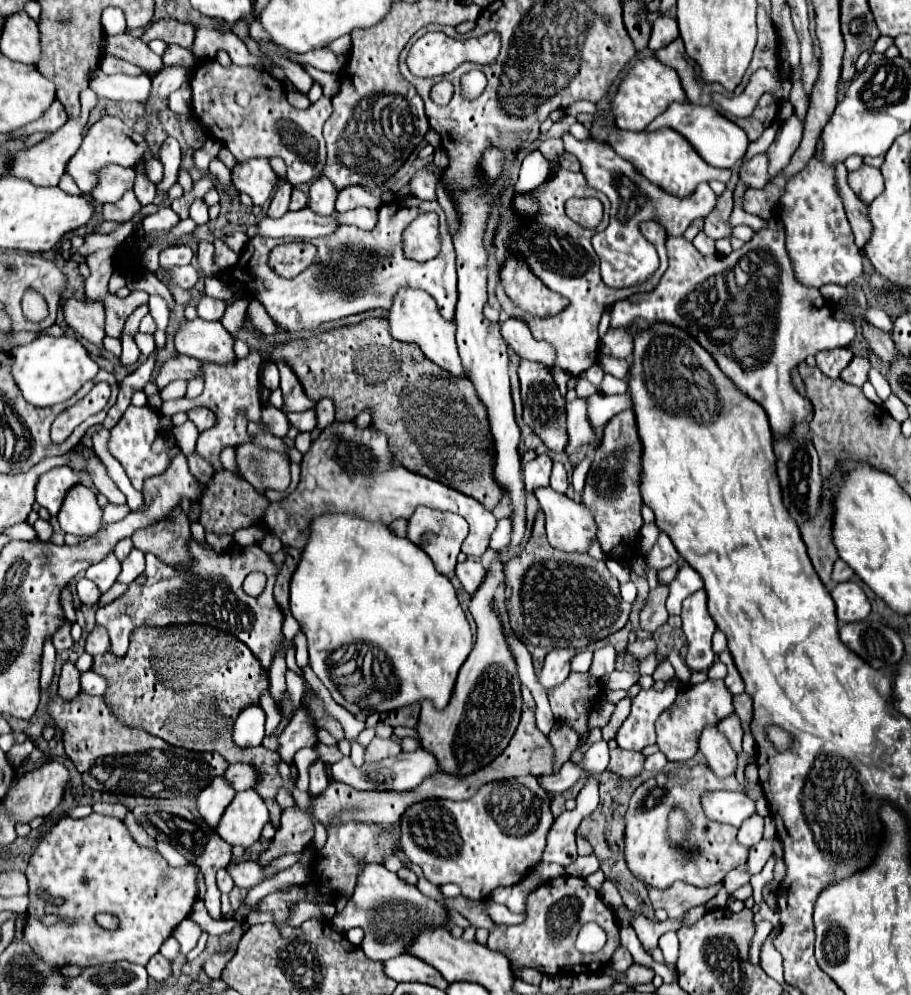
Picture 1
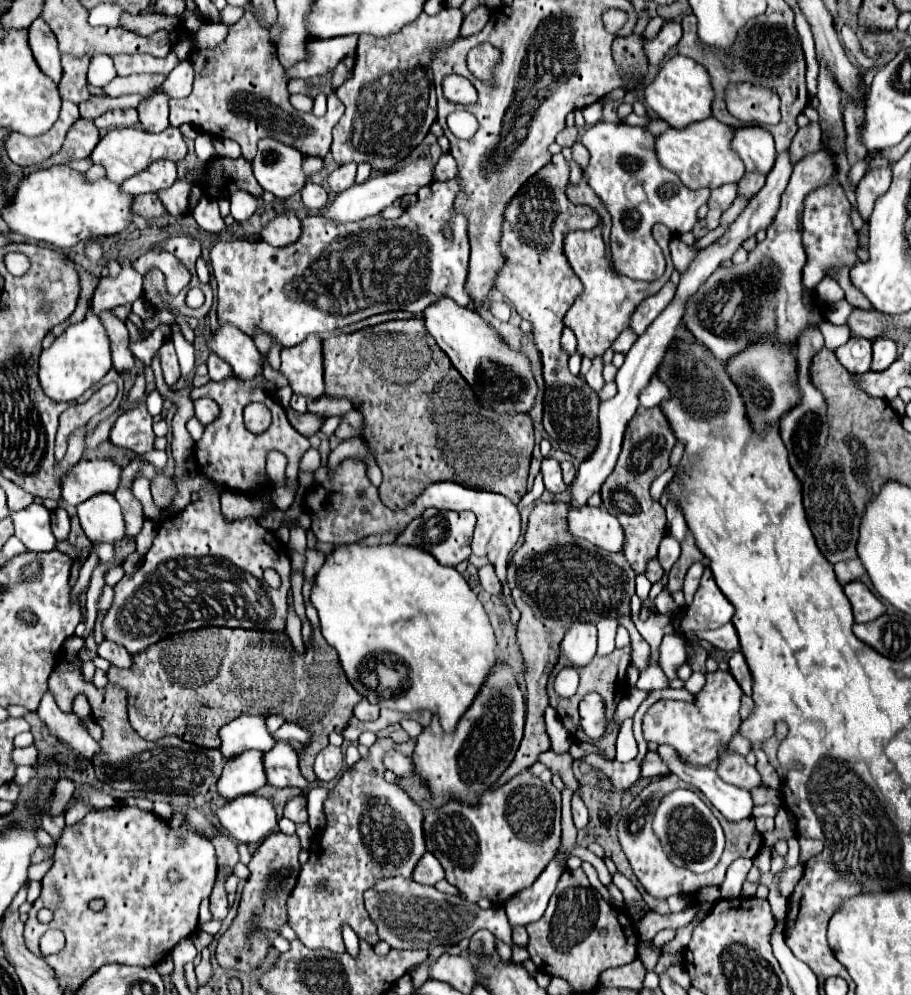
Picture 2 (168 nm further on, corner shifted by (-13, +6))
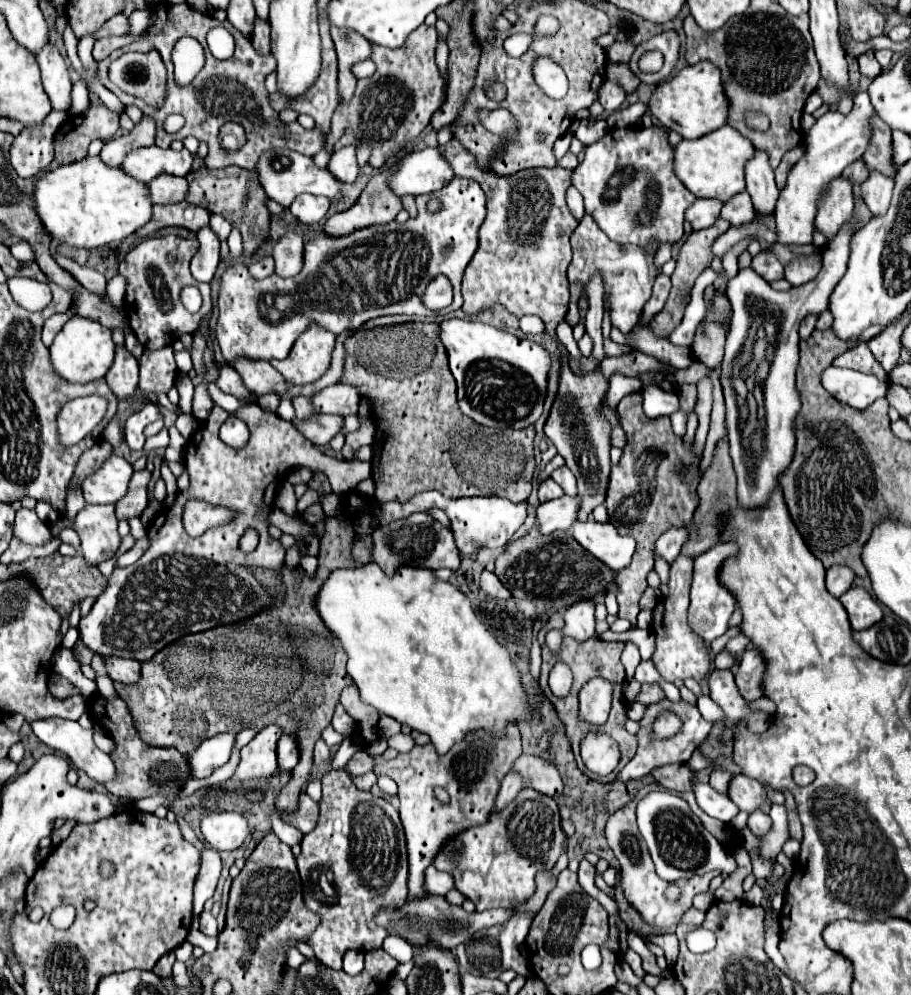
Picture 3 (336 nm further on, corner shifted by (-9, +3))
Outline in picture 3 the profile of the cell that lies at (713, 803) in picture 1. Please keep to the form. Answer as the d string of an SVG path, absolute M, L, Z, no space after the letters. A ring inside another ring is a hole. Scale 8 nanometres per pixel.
M694 783L692 791L696 793L696 801L702 811L706 811L710 817L720 819L722 823L730 823L738 815L738 807L734 807L734 801L728 795L722 795L714 791L708 783Z

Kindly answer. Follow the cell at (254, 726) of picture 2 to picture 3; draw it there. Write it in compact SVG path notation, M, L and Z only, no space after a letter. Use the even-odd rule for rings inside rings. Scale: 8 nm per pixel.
M222 733L206 739L196 751L188 755L192 775L196 779L210 777L214 769L230 761L234 747L236 747L236 733Z

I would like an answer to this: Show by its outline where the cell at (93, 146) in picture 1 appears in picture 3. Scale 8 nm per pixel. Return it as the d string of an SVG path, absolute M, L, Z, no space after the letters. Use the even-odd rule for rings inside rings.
M152 145L152 147L140 147L130 151L130 155L126 155L120 167L130 177L148 183L160 173L184 177L192 167L192 155L188 149L174 151L174 149L160 149Z

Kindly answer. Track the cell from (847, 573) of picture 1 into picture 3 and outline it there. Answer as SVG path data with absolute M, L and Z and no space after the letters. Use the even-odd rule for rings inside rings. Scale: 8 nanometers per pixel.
M830 567L826 571L826 587L834 597L840 597L846 589L852 587L854 577L854 571L850 571L848 567Z

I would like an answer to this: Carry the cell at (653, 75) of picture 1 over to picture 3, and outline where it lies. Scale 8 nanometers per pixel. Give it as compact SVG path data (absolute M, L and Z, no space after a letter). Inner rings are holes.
M702 61L680 69L674 77L658 85L650 97L648 109L652 117L658 119L658 123L664 125L666 129L680 133L684 139L698 139L726 123L726 111L728 111L726 101L728 99L722 91L718 67L714 67L710 61Z

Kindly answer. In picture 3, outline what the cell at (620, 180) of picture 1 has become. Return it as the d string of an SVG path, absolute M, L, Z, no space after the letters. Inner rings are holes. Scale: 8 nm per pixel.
M660 125L652 127L628 127L610 129L602 139L588 145L582 163L572 171L572 185L582 193L586 213L594 217L598 227L614 243L636 243L646 245L650 239L658 243L668 241L666 227L682 227L686 209L696 201L696 197L680 183L672 171L672 145L668 143L668 129Z

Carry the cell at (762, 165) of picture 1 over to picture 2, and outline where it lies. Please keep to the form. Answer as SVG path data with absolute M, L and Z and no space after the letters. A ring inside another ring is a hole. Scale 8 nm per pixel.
M744 174L744 178L738 182L738 196L754 198L764 182L766 182L766 176L762 174Z

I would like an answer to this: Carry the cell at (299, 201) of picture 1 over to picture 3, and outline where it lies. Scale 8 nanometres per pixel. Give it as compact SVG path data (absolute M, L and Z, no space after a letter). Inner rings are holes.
M298 195L298 199L294 199L294 203L290 205L290 211L298 221L306 225L314 225L324 219L324 215L328 213L328 207L330 207L330 201L326 197Z

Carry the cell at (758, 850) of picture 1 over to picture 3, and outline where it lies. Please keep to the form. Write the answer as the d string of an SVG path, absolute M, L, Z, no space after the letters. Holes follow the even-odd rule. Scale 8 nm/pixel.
M755 857L752 859L752 872L756 879L766 879L770 875L774 862Z

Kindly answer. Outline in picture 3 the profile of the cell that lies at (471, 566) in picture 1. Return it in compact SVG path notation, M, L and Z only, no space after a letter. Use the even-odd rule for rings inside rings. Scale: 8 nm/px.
M482 571L480 575L480 587L486 595L494 597L494 599L508 599L510 597L510 591L500 583L500 579L490 573L490 571Z

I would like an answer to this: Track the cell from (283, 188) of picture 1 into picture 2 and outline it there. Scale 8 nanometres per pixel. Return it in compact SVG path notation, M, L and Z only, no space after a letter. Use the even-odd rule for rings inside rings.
M288 212L288 214L282 214L282 216L276 216L262 232L262 240L266 240L268 244L272 246L288 246L288 244L294 244L302 234L302 228L300 228L300 220L296 218L294 212Z

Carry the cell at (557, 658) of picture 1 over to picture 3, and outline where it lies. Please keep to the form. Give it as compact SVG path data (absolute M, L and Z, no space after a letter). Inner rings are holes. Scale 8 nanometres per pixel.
M580 601L572 605L564 615L564 633L578 643L592 639L594 633L594 601Z

